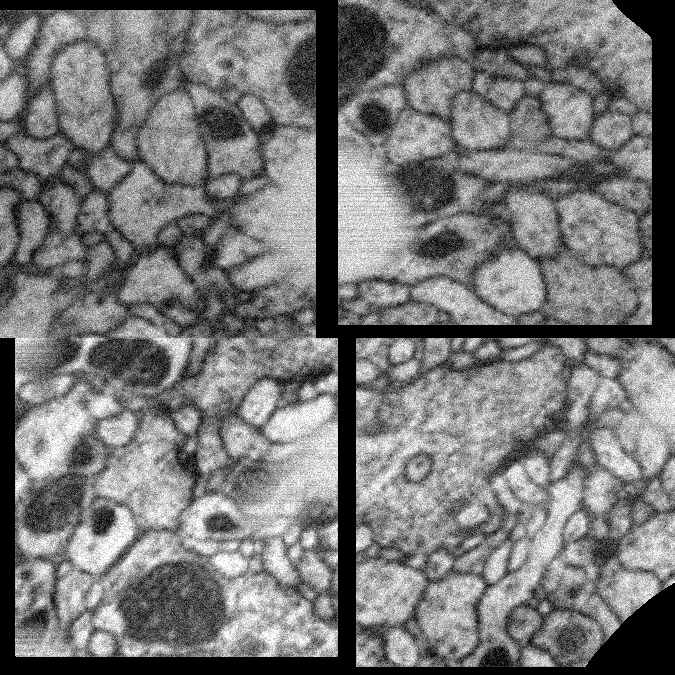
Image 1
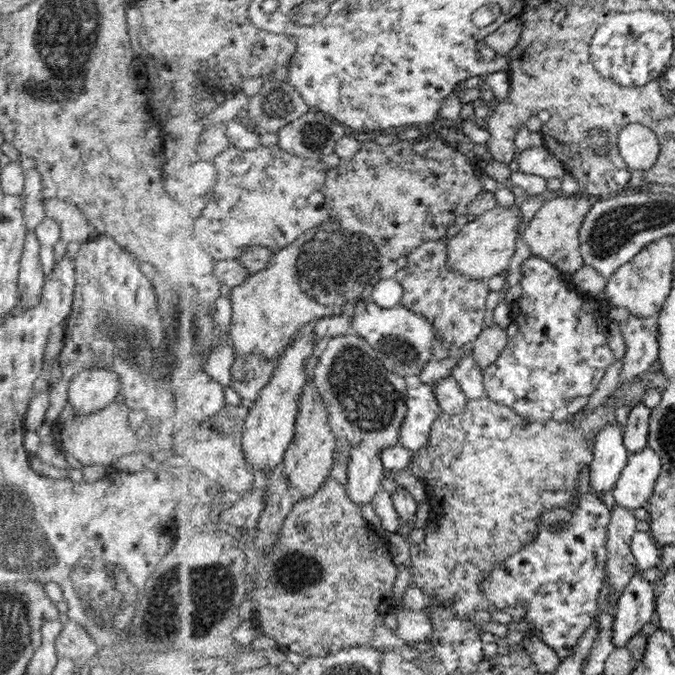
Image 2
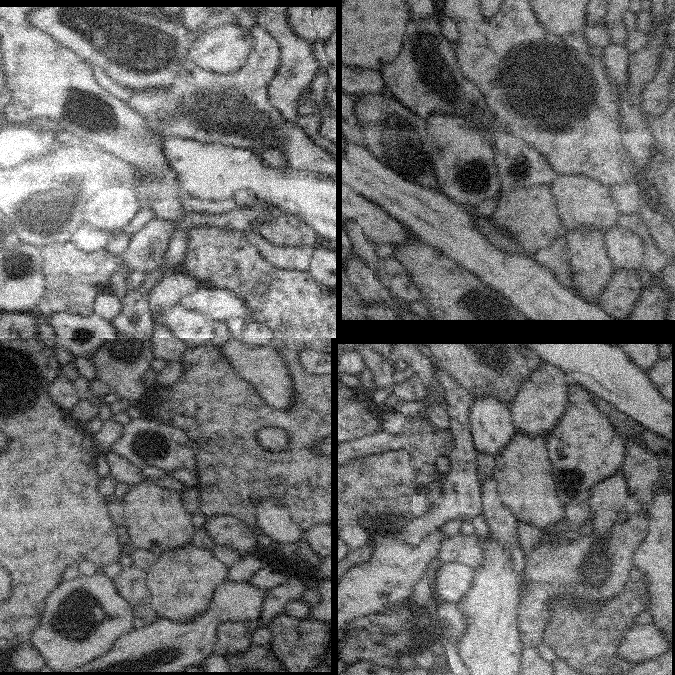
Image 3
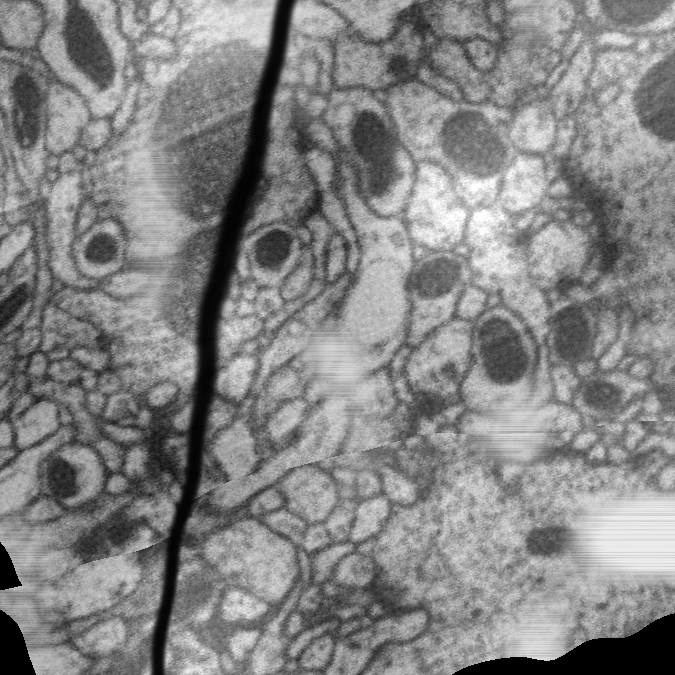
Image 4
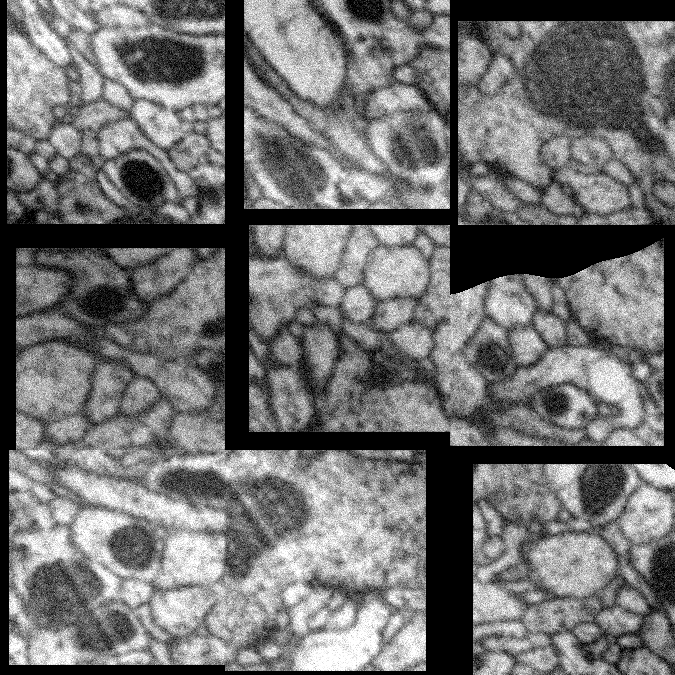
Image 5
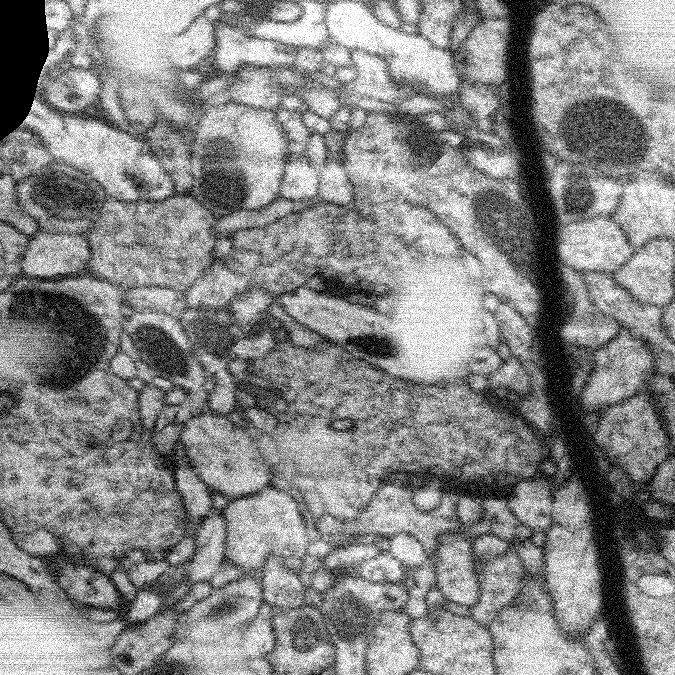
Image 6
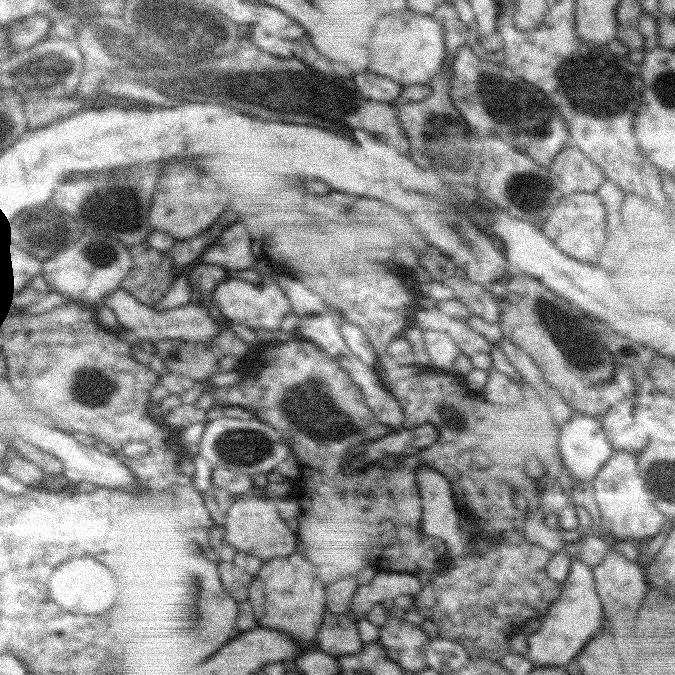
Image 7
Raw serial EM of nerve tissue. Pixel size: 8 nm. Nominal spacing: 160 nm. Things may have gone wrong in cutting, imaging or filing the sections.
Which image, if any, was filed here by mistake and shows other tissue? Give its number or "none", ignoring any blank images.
2

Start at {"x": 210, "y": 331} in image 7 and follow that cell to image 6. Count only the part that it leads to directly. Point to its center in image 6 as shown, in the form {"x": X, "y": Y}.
{"x": 161, "y": 341}

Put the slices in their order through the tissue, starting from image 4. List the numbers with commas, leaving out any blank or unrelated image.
4, 5, 7, 3, 1, 6

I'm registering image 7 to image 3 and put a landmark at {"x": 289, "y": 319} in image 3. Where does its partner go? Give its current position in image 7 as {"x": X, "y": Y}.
{"x": 368, "y": 301}

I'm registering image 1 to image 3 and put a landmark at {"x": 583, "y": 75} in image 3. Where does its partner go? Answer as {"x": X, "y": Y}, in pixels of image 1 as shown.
{"x": 354, "y": 11}

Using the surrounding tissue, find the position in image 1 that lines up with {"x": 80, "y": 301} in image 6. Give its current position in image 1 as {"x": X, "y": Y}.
{"x": 152, "y": 559}

